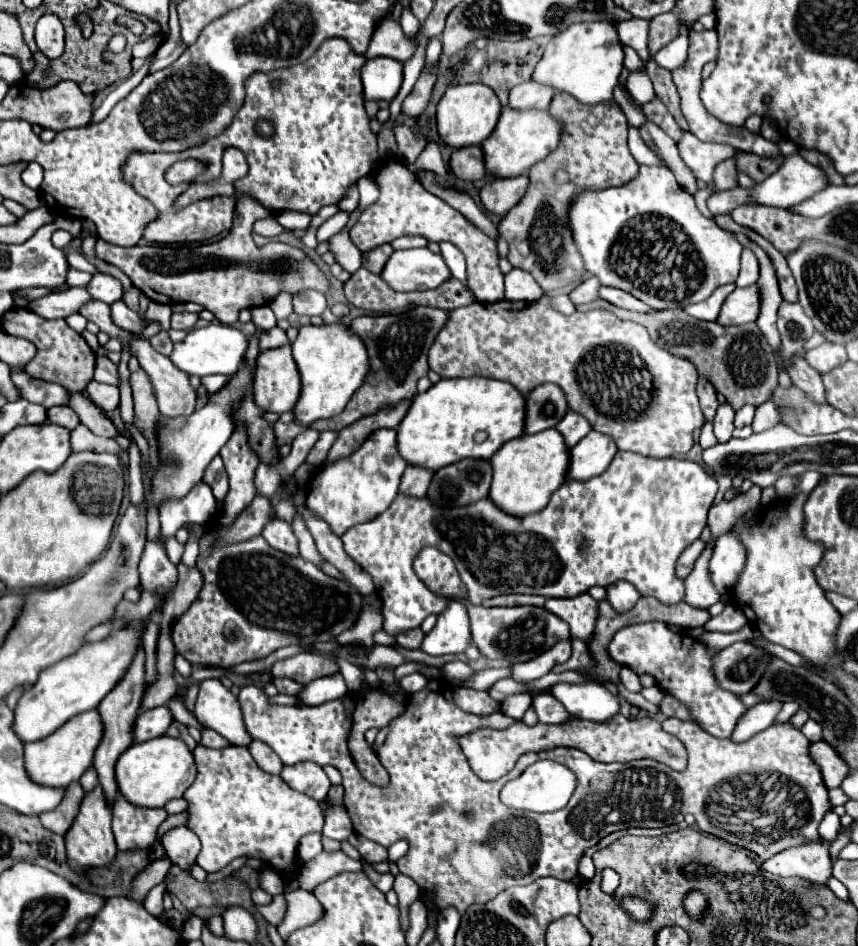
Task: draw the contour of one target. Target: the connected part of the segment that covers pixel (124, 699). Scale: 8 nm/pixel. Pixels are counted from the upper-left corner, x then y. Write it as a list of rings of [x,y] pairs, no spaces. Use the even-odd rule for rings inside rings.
[[[140,643],[140,647],[138,647],[126,675],[122,677],[122,681],[118,681],[114,691],[110,691],[110,695],[106,695],[106,699],[102,699],[102,703],[98,705],[98,713],[100,713],[100,719],[102,719],[102,725],[104,725],[104,735],[102,735],[102,741],[95,751],[93,765],[98,771],[98,779],[104,787],[106,799],[110,803],[112,803],[112,799],[116,795],[116,789],[118,789],[116,779],[114,779],[114,763],[133,744],[132,725],[134,725],[134,719],[140,711],[140,701],[142,701],[142,695],[144,695],[144,673],[146,673],[144,661],[146,661],[146,653],[144,653],[144,645]]]

